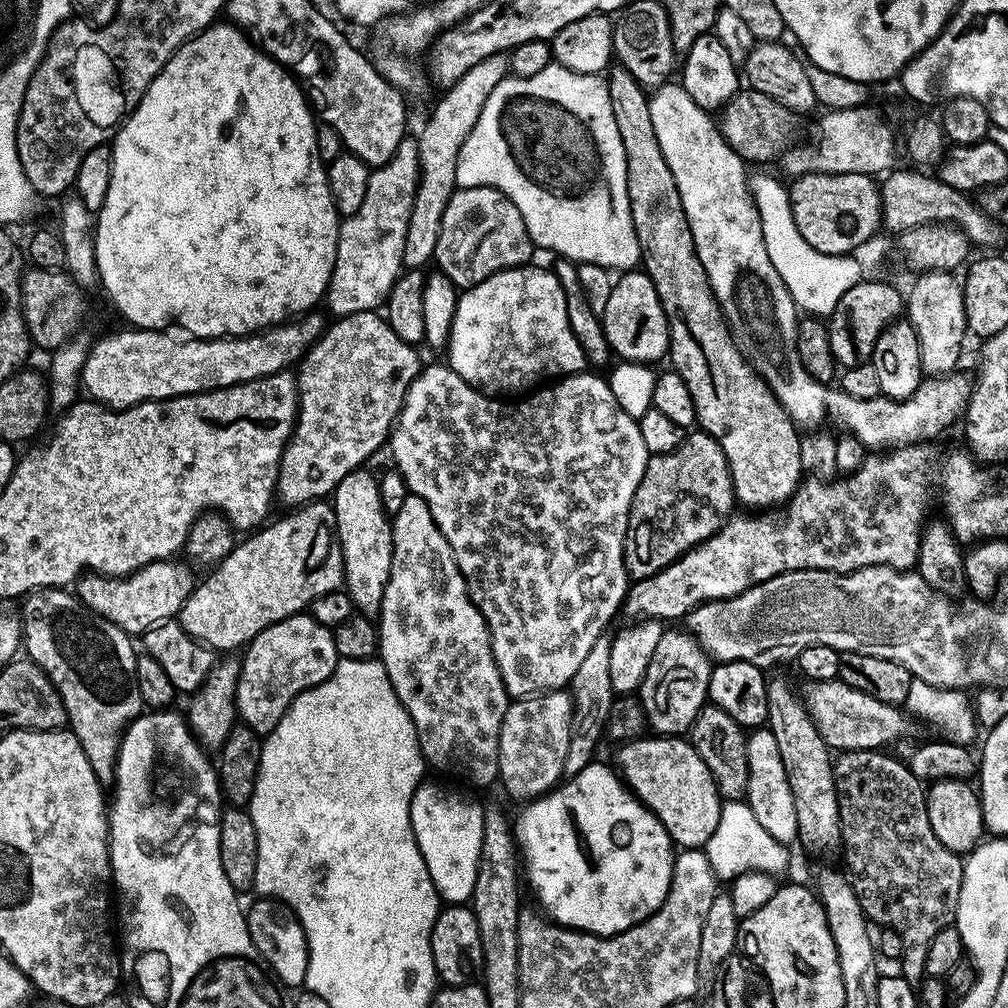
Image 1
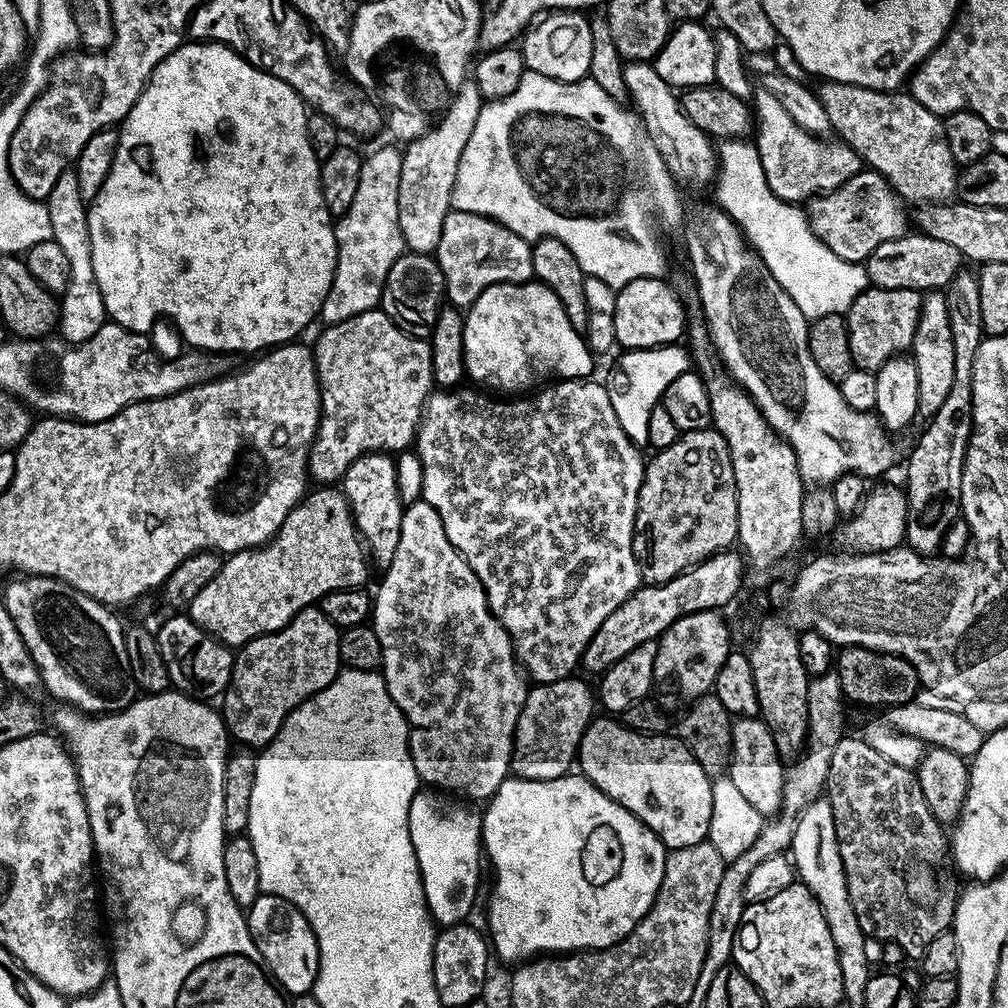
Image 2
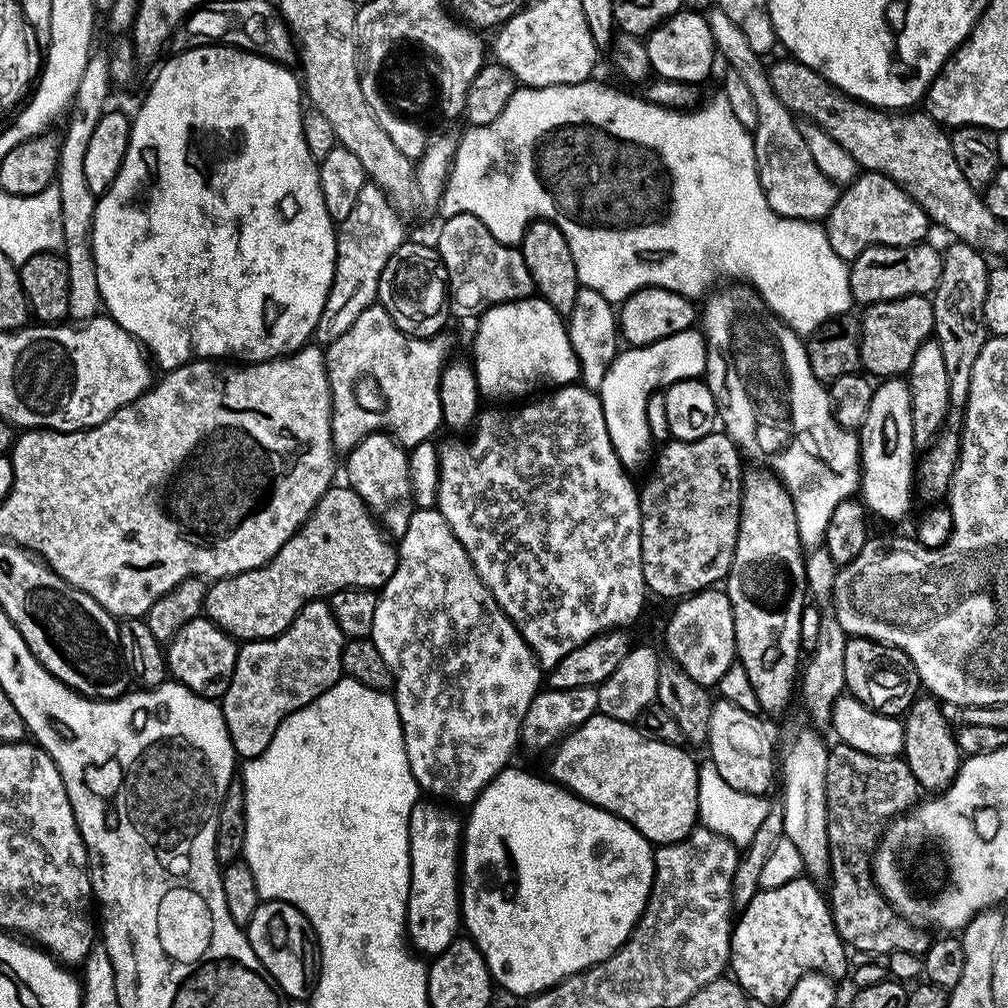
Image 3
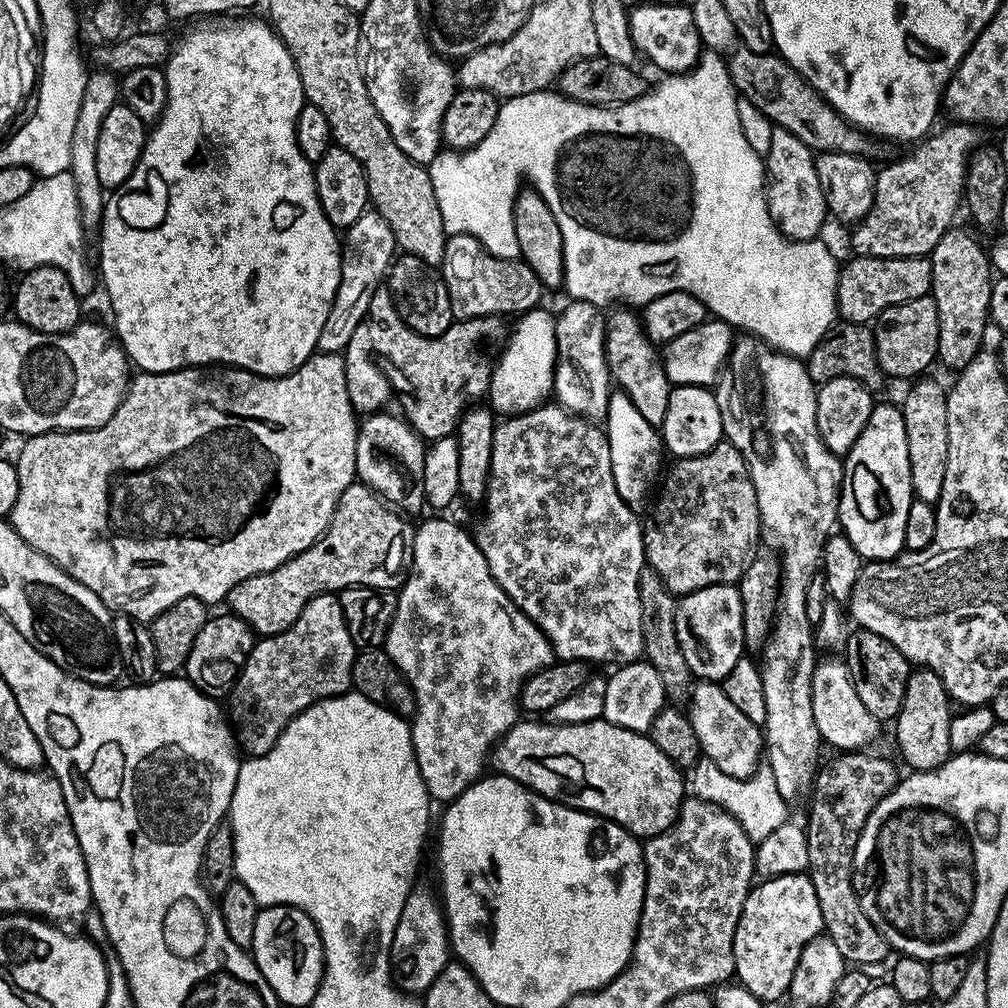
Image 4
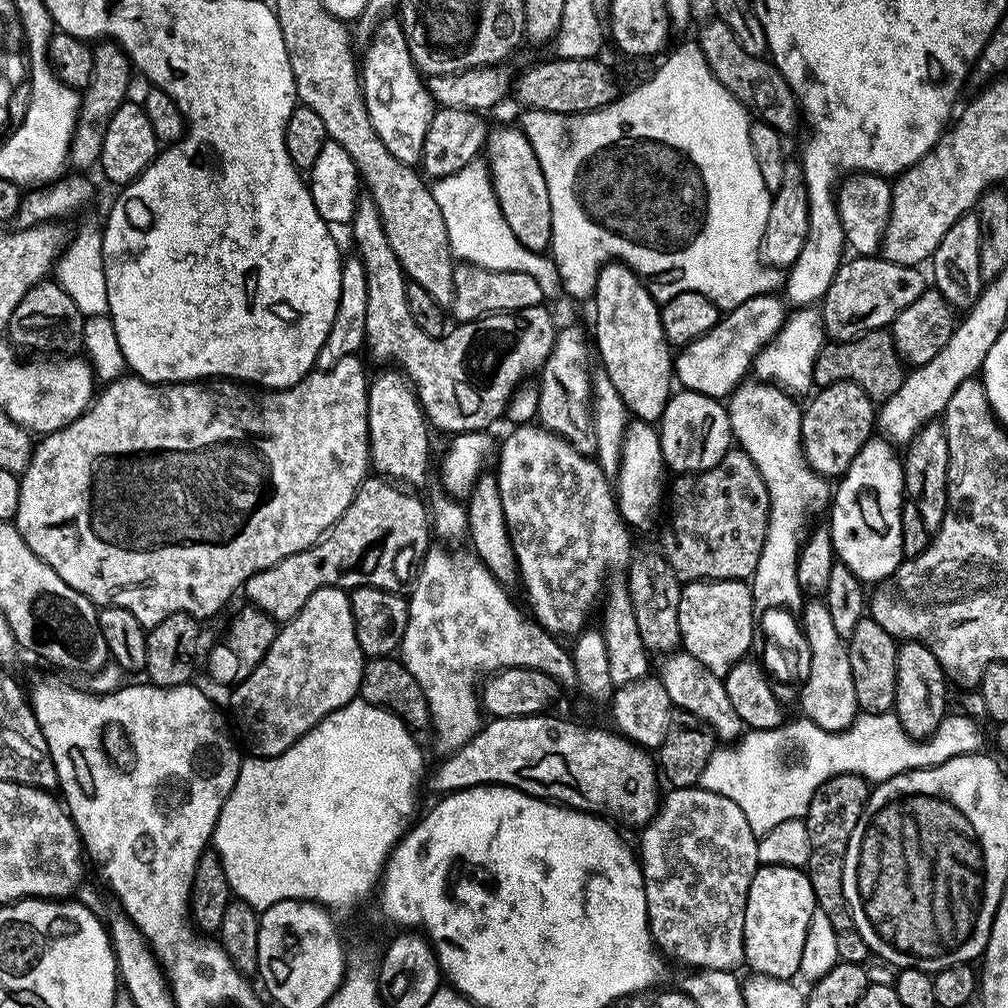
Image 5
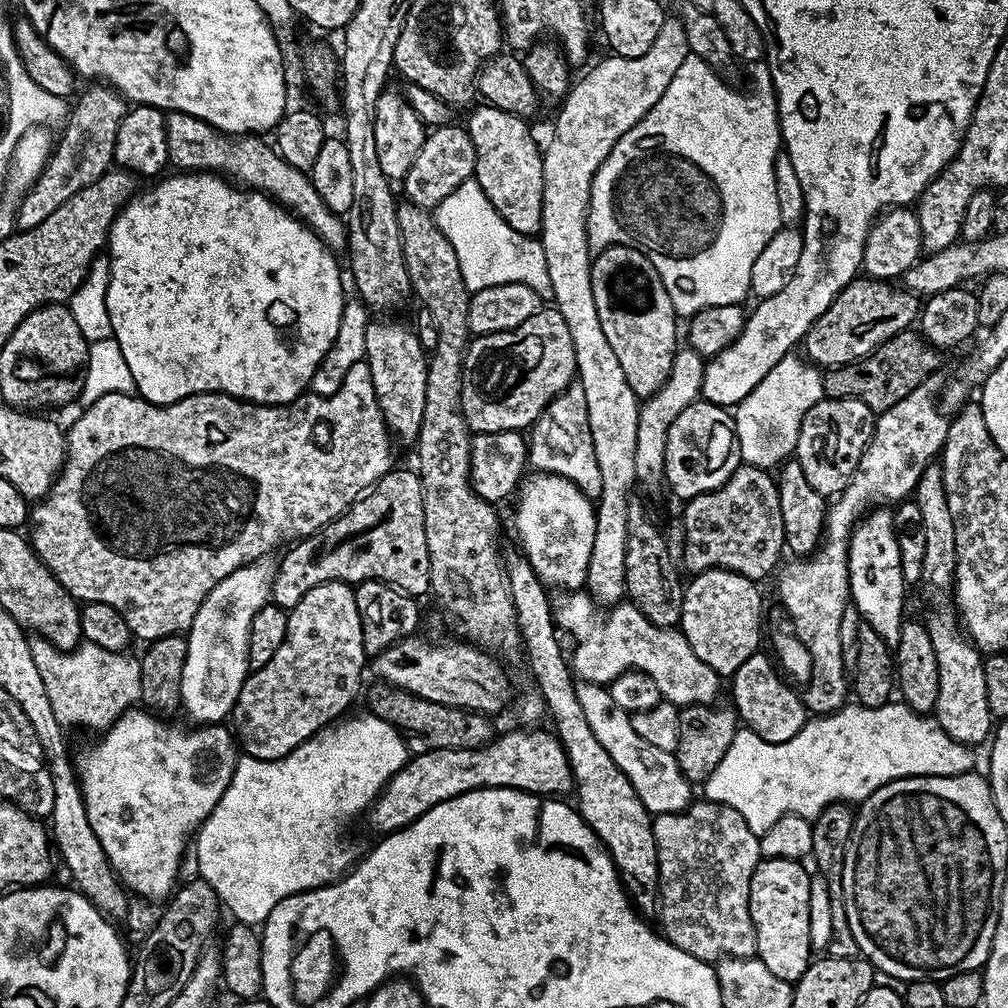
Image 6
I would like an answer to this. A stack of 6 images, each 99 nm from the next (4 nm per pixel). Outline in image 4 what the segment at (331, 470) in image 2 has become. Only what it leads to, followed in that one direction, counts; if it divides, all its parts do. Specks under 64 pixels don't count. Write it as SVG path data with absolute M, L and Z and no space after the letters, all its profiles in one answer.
M387 287L377 288L374 298L370 298L367 314L362 322L358 322L358 330L354 330L354 335L342 353L346 390L350 394L353 408L360 414L375 414L389 407L388 403L396 392L400 399L399 411L421 440L431 442L453 435L470 402L479 401L476 399L479 396L481 399L487 393L494 363L492 344L503 345L510 331L509 325L504 323L498 316L475 316L469 320L456 320L441 336L420 336L410 330L406 322L402 322Z

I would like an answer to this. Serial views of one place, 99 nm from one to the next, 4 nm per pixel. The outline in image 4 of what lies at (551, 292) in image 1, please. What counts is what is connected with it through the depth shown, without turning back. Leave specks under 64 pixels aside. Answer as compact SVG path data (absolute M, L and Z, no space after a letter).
M540 306L531 308L517 319L520 321L516 325L511 325L506 343L495 357L486 400L493 413L501 417L531 412L553 395L556 373L556 322L553 313L543 312L542 309Z

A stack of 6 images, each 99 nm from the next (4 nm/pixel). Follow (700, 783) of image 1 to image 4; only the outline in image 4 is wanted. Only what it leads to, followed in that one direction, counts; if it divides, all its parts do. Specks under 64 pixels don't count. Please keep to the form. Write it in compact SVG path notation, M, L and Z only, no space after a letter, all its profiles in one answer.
M540 718L517 719L515 726L505 736L500 737L496 741L490 760L493 765L496 763L495 771L499 775L514 778L514 782L526 786L531 792L537 792L539 796L544 796L548 800L554 800L558 804L567 804L568 807L576 808L580 812L590 812L594 816L601 816L603 820L612 820L637 838L647 838L662 834L662 830L666 830L676 821L680 803L686 799L685 773L677 768L674 762L670 762L670 758L666 758L666 754L662 754L662 750L658 750L658 746L654 746L651 735L635 732L634 730L626 730L622 726L614 726L609 720L603 718L591 720L590 722L582 722L581 724L554 724L545 722Z

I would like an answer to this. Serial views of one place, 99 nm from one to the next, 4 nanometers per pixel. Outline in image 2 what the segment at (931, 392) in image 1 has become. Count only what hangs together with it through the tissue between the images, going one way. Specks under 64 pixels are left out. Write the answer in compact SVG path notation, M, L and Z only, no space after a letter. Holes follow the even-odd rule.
M628 62L624 66L624 77L628 86L628 97L642 121L642 127L648 134L658 154L666 162L673 180L688 184L704 184L713 179L718 172L718 152L713 141L705 132L698 130L690 118L686 118L680 106L680 96L658 74L655 63ZM719 206L711 207L702 209L688 224L688 260L692 263L692 276L696 279L696 296L700 299L701 310L704 311L703 323L707 327L708 334L712 338L712 345L715 346L720 362L724 365L728 375L756 403L758 410L763 414L766 423L772 427L773 432L794 450L796 461L800 467L800 476L809 485L828 486L838 477L849 474L859 474L865 478L882 475L896 460L896 448L892 445L893 437L880 423L879 416L872 412L854 410L854 406L850 406L846 402L846 398L842 398L837 381L826 378L826 374L822 374L822 370L818 370L818 366L814 366L814 358L810 358L810 350L808 349L809 317L802 310L798 310L794 298L790 298L790 294L786 294L786 290L782 290L782 286L778 286L778 282L770 274L770 270L766 270L766 266L762 263L760 257L752 251L748 241L744 239L744 233L740 231L739 224L734 223L723 208Z

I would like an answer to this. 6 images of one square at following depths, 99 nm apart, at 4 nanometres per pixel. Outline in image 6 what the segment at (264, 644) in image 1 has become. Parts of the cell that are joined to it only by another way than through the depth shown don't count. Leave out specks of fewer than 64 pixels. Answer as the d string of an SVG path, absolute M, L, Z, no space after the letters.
M341 581L314 586L288 612L286 638L266 666L249 671L242 690L232 707L230 728L243 755L259 760L277 760L294 751L299 744L315 736L322 728L339 721L352 704L360 688L360 675L366 672L366 653L362 642L362 622L358 618L358 602L353 585Z

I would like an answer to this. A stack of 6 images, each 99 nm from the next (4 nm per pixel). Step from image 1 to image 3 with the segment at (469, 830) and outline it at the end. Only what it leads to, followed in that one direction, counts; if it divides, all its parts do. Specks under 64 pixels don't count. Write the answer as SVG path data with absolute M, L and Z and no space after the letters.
M432 798L421 799L410 810L408 841L410 842L410 894L408 895L408 913L406 935L409 945L421 957L434 958L450 942L458 938L462 928L460 918L460 849L462 847L462 820L451 812L451 807Z

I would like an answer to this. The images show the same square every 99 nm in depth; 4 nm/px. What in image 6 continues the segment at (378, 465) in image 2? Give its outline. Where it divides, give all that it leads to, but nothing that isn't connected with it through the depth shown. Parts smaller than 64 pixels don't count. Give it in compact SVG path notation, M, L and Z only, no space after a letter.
M372 318L366 326L366 359L370 366L370 378L378 398L378 406L384 415L389 433L397 441L415 441L422 426L422 414L426 410L426 378L428 356L415 331L392 318Z

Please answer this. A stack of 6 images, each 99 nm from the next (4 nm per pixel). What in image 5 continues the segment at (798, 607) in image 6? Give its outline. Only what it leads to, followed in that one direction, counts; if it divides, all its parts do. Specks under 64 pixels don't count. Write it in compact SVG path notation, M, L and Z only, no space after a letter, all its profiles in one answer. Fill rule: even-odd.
M965 315L960 324L957 323L952 329L952 337L950 342L946 342L946 346L942 346L942 350L938 350L938 354L934 354L934 358L930 358L930 362L913 367L907 373L902 382L902 386L898 386L898 390L890 397L889 400L883 401L878 408L878 428L885 437L904 436L903 438L911 438L929 423L933 418L939 417L944 411L944 407L950 402L950 394L954 394L954 390L958 390L958 386L962 382L973 379L983 369L986 362L986 354L990 354L990 346L994 346L994 342L998 342L998 338L1004 333L1005 329L996 328L999 336L972 336L972 328L976 328L976 316ZM809 603L802 612L802 627L805 638L809 640L812 657L809 678L803 681L798 692L798 705L804 711L801 713L822 726L822 730L841 732L851 726L858 715L854 678L850 674L848 661L848 645L845 637L840 636L838 630L834 630L834 621L830 619L827 603Z

